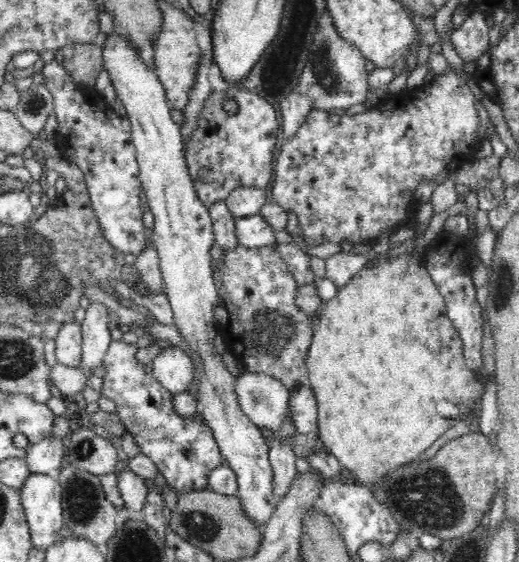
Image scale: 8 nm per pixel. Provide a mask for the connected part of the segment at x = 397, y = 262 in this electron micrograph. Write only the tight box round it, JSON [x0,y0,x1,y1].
[305,252,484,489]

